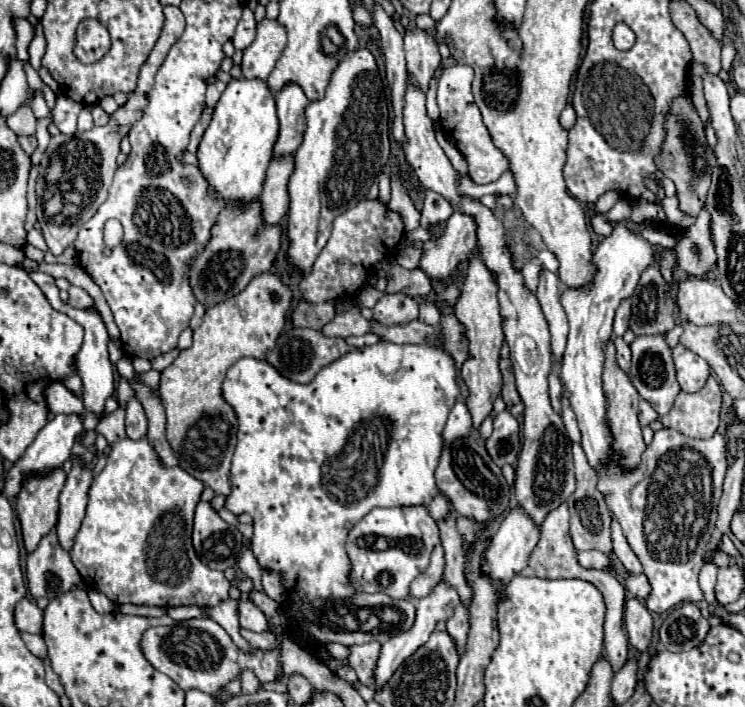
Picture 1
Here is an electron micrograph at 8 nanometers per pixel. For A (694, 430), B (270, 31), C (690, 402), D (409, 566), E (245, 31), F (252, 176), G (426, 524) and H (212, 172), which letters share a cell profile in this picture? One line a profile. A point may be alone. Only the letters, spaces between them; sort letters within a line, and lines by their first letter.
A C
B
D G
E
F H

